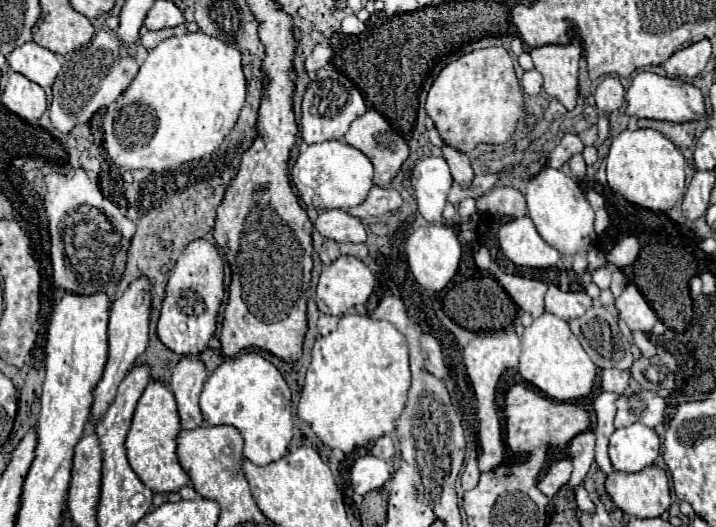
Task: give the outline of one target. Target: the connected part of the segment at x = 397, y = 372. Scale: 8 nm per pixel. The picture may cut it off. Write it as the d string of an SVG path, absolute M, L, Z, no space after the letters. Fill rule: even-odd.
M345 314L335 332L315 340L297 414L313 428L325 446L339 448L347 454L395 430L395 420L401 416L407 402L409 382L409 348L405 336L387 320L375 320L369 314Z

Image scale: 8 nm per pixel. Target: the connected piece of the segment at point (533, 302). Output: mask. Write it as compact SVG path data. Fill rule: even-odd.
M501 274L497 276L497 280L521 310L529 312L533 318L539 318L541 314L545 314L545 304L543 304L543 298L547 292L545 282L527 280L511 274Z

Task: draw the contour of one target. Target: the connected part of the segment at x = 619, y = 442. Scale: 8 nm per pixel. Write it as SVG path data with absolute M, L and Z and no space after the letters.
M643 424L617 428L609 438L609 458L613 468L621 472L641 472L651 466L659 456L659 448L659 434Z

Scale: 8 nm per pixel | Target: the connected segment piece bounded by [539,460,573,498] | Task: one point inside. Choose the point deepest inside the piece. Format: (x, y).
(558, 475)

